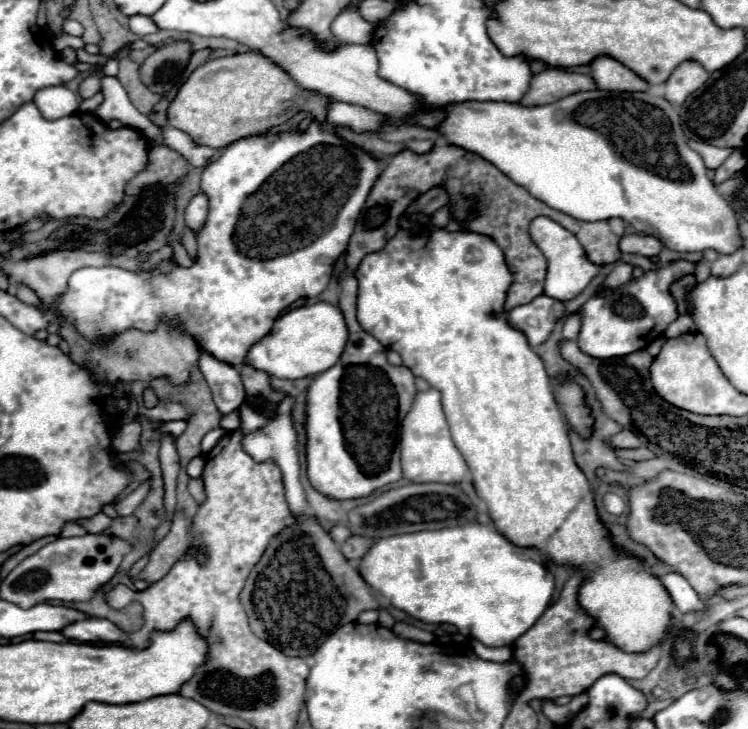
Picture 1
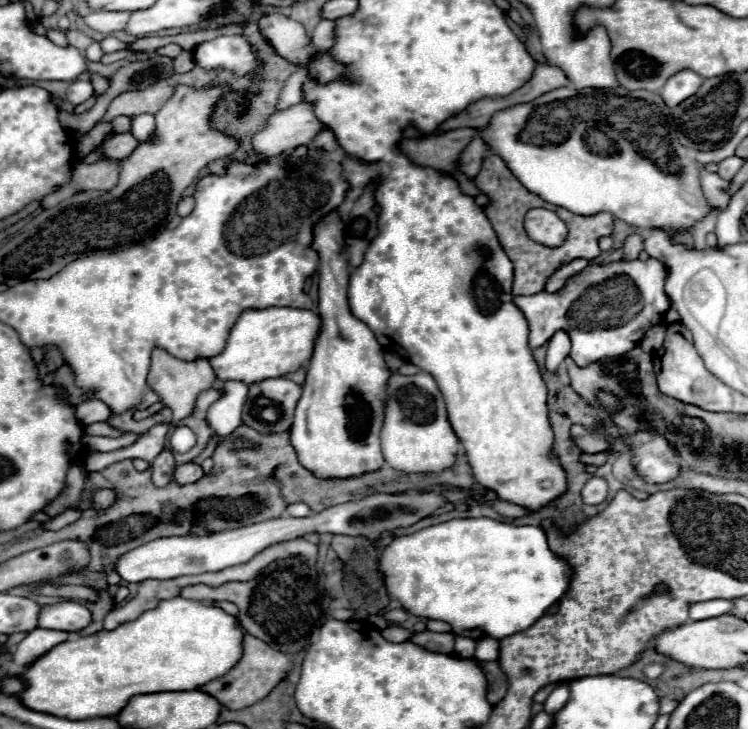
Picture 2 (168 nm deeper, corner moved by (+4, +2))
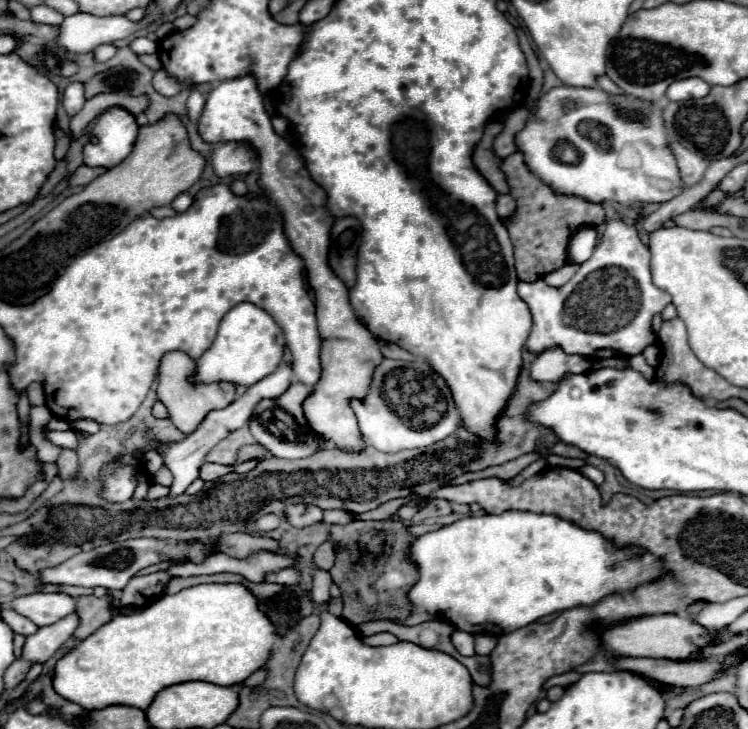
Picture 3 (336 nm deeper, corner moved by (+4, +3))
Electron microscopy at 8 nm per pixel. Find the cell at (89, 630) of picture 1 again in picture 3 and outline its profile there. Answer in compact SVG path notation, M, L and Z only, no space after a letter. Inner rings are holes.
M30 594L16 598L10 608L14 608L18 614L30 618L36 626L50 626L56 620L62 620L64 616L76 612L76 600L68 594Z

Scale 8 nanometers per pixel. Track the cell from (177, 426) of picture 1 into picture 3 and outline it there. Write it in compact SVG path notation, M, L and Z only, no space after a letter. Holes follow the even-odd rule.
M66 430L66 432L44 432L44 438L54 442L56 446L62 448L78 448L80 446L80 436L74 430Z

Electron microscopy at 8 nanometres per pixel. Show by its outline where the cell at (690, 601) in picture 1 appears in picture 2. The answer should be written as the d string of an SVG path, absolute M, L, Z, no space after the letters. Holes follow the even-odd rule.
M706 601L706 603L696 603L690 609L690 621L702 621L702 619L712 619L720 615L728 615L732 609L732 601Z

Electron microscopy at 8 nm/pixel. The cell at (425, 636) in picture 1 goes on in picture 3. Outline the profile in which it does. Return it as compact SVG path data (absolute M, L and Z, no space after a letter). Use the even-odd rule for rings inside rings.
M380 632L380 634L374 634L374 636L366 636L366 638L362 638L366 644L370 644L370 646L388 646L388 644L396 644L398 640L396 640L396 636L392 636L392 634L388 634L388 632Z

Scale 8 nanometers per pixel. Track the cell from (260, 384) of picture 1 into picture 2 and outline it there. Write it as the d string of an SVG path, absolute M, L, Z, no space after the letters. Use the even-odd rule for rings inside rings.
M286 377L268 379L250 385L244 405L244 425L258 433L290 431L294 407L302 395L302 387Z

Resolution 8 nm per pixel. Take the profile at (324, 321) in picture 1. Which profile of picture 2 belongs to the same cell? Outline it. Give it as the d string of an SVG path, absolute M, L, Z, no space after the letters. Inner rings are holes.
M266 307L246 309L230 329L226 347L220 355L210 359L216 377L222 381L242 381L246 385L260 383L272 377L284 377L286 373L302 367L312 357L316 329L320 329L320 317L306 309L294 307Z

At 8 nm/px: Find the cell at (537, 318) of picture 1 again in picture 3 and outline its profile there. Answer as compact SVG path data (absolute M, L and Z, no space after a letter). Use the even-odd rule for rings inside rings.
M608 220L604 224L602 238L598 246L594 248L592 258L582 262L580 270L562 288L550 288L544 280L538 280L532 284L520 282L518 296L528 304L532 312L532 320L534 320L532 332L526 340L526 348L530 352L540 354L546 348L558 344L568 354L580 354L592 360L602 360L602 358L612 358L612 356L630 358L642 352L648 344L654 342L654 336L650 332L652 316L662 312L670 304L670 296L652 284L650 250L642 244L634 224L628 224L622 220Z

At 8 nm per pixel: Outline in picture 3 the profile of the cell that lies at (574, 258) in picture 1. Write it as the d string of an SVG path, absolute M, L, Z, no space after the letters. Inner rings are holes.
M568 262L564 268L560 268L560 270L556 270L556 272L546 274L546 276L544 276L544 282L546 282L548 286L560 288L560 286L564 286L564 284L574 276L576 268L580 268L580 264L572 264L572 262Z

